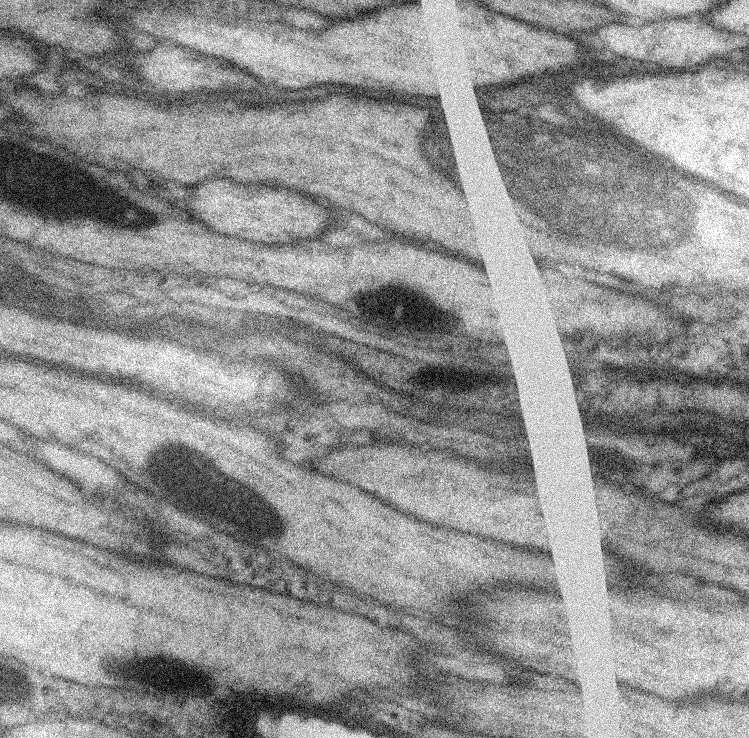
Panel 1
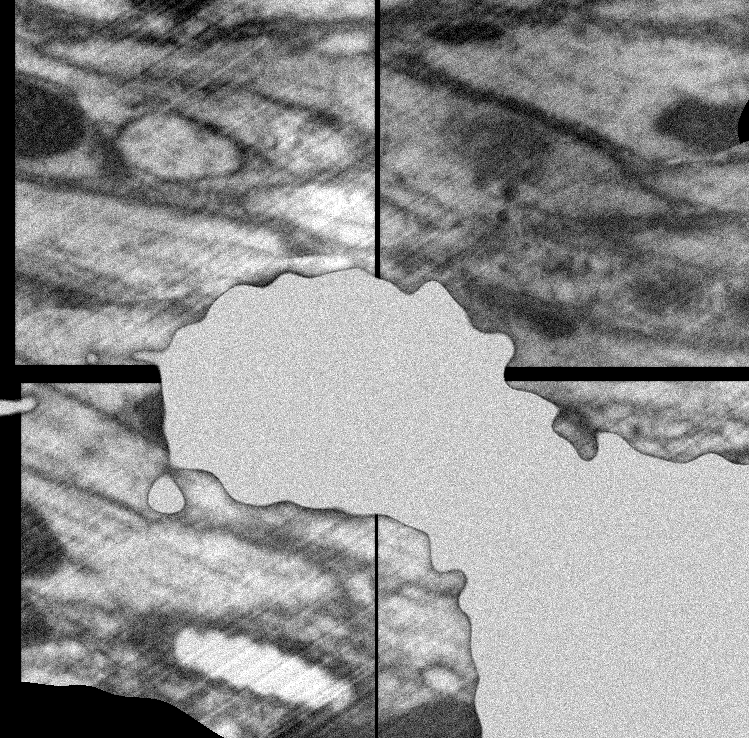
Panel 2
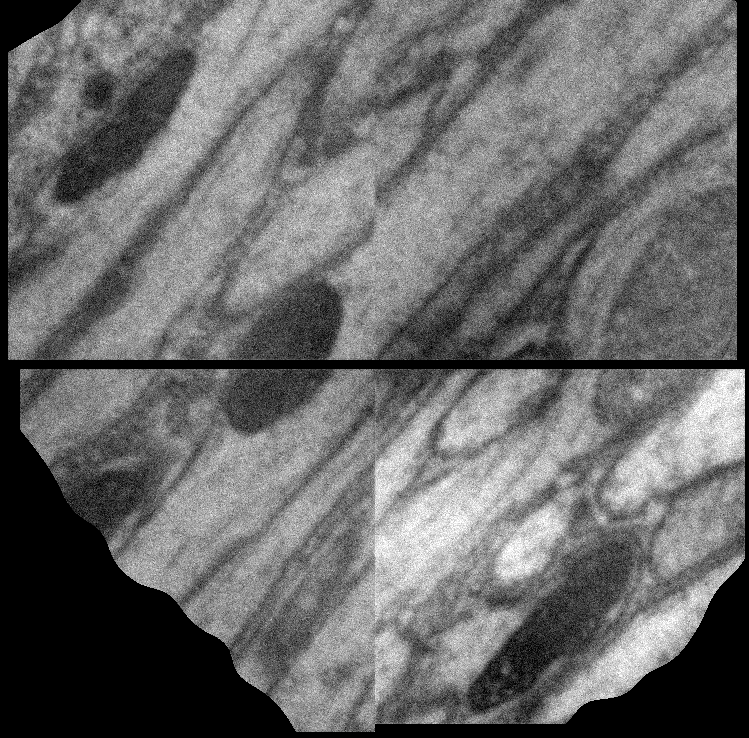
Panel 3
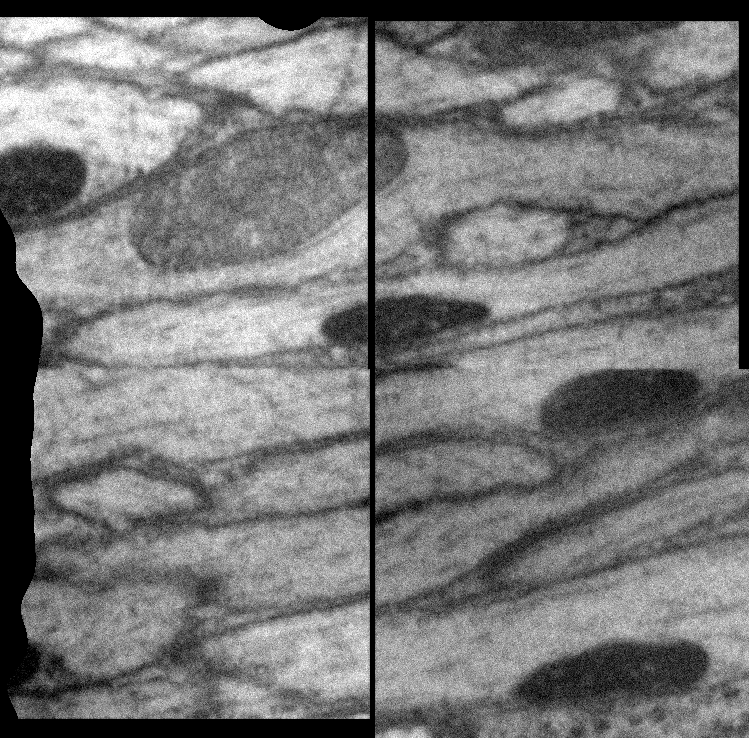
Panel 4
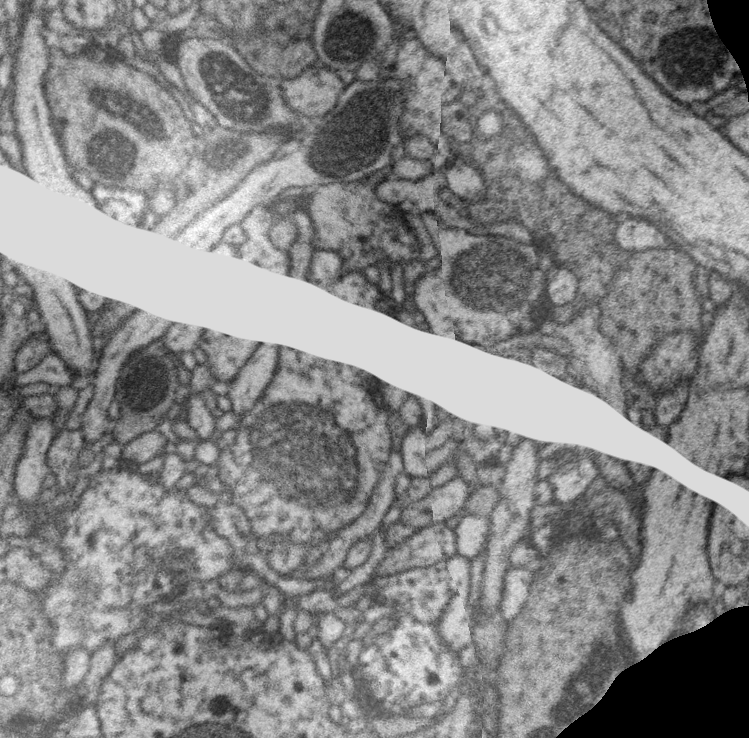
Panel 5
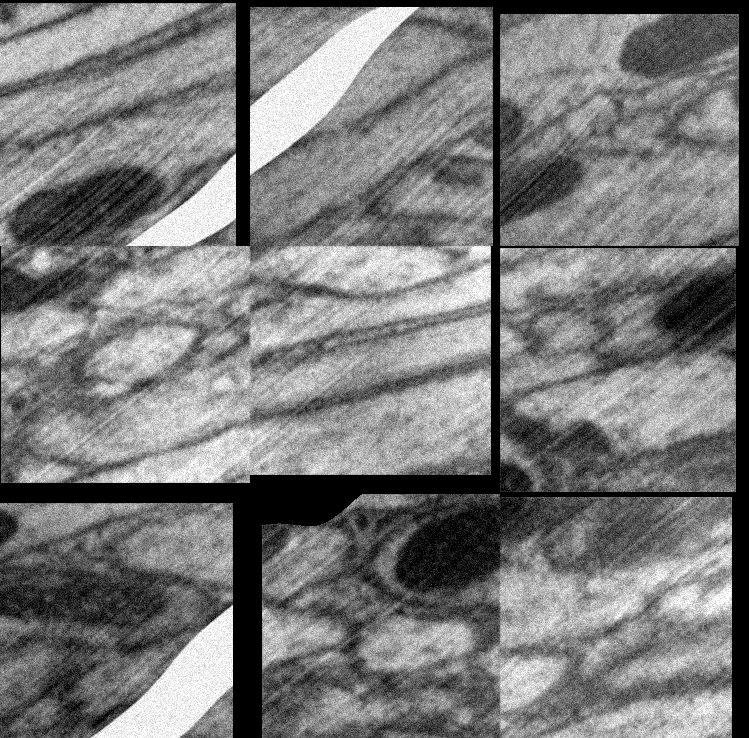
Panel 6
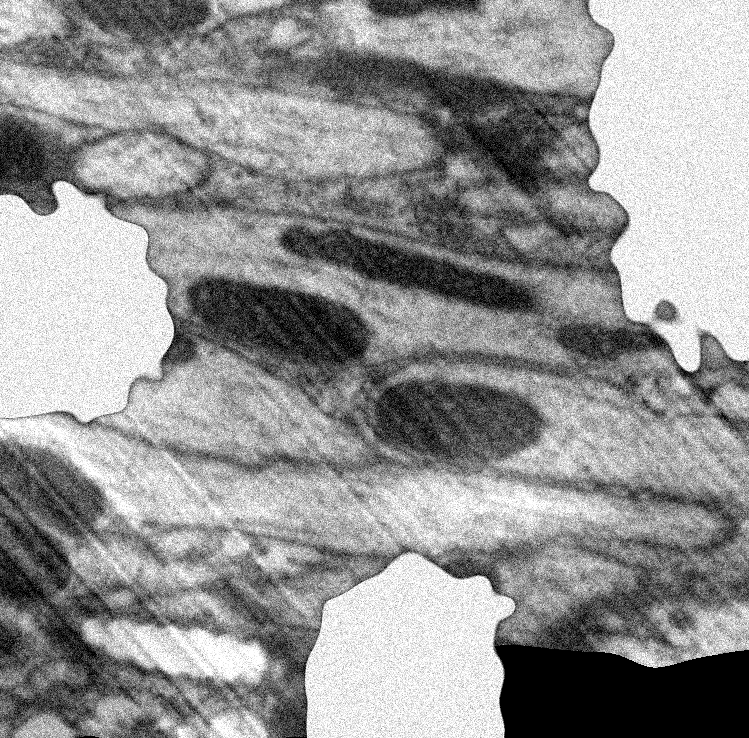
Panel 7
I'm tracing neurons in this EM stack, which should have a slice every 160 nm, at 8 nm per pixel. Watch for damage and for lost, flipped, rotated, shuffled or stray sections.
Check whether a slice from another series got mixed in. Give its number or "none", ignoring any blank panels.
5

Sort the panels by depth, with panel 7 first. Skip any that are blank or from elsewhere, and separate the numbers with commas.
7, 2, 1, 4, 3, 6

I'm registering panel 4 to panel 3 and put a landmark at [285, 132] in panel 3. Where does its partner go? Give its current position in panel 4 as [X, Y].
[469, 569]

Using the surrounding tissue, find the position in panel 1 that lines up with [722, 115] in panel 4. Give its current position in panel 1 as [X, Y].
[85, 86]

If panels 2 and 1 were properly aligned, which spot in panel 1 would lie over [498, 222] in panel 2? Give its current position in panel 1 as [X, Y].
[548, 278]

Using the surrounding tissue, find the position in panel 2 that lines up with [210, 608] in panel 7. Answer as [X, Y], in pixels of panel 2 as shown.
[203, 606]

